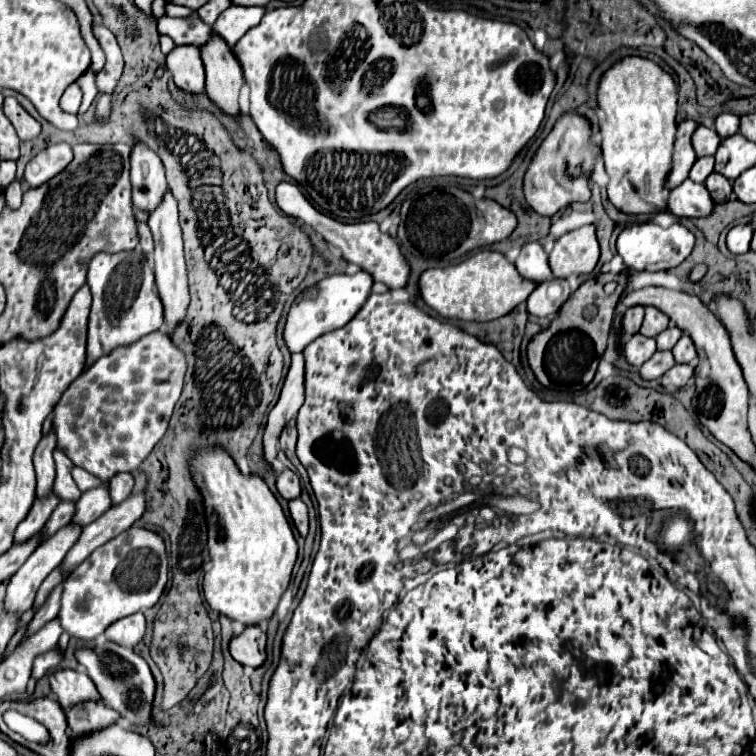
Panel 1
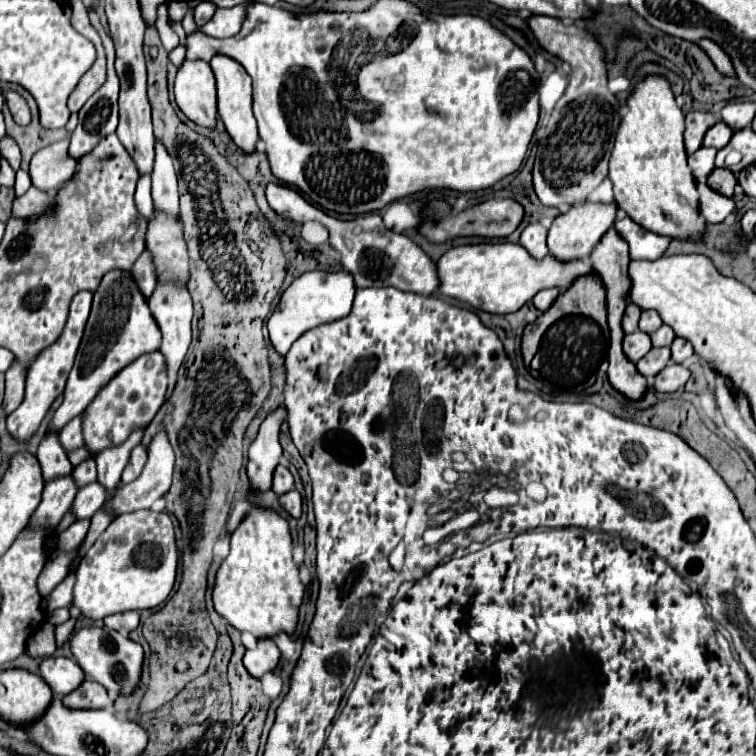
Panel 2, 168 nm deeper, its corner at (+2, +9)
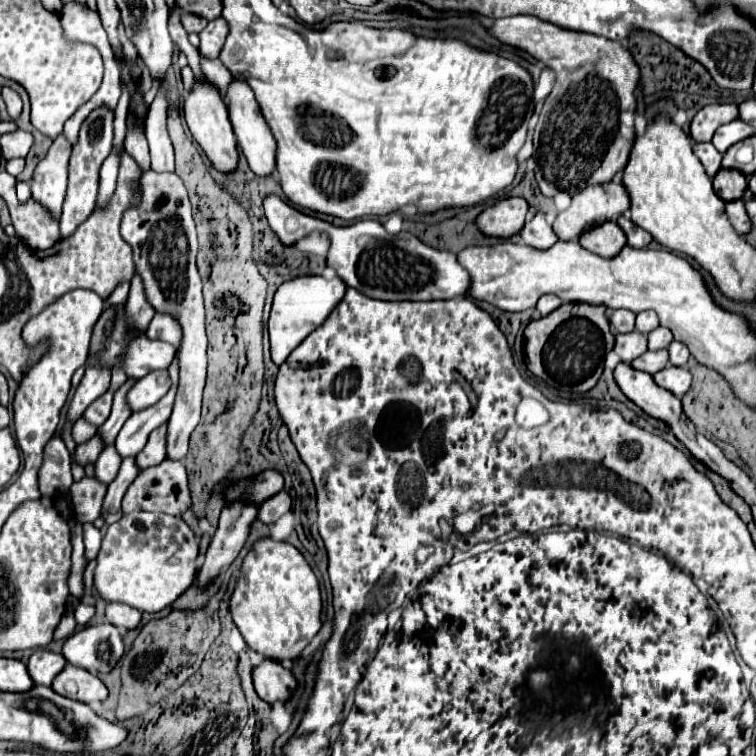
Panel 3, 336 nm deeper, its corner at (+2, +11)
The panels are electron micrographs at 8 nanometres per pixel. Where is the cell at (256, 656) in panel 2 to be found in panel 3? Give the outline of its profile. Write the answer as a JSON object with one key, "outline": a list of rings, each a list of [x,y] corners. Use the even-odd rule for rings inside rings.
{"outline":[[[263,659],[253,669],[253,683],[257,695],[267,703],[289,699],[291,691],[297,685],[291,669],[287,669],[283,663],[275,659]]]}

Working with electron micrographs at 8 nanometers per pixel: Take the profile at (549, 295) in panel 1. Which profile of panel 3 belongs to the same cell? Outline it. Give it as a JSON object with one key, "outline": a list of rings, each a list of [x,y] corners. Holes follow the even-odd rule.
{"outline":[[[543,295],[539,301],[537,301],[537,309],[541,311],[541,315],[547,315],[551,311],[555,311],[563,301],[555,295]]]}

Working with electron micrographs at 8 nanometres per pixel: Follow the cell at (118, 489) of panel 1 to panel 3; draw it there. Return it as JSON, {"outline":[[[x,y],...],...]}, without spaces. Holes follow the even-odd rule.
{"outline":[[[161,425],[149,435],[145,449],[135,457],[135,461],[139,471],[143,471],[151,465],[159,465],[163,459],[165,459],[165,425]]]}

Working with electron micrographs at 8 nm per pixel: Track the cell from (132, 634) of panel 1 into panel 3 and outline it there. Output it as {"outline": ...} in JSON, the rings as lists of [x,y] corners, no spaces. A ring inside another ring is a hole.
{"outline":[[[109,603],[107,605],[107,621],[113,623],[115,627],[121,627],[121,629],[135,629],[141,621],[141,611],[133,609],[129,605]]]}

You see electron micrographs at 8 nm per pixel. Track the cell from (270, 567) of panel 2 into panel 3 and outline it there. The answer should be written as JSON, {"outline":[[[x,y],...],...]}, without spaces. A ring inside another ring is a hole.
{"outline":[[[261,537],[253,543],[253,549],[243,559],[241,571],[237,575],[237,585],[229,597],[231,605],[231,617],[237,629],[241,631],[243,639],[247,645],[265,657],[285,661],[285,659],[295,659],[307,645],[309,641],[317,635],[321,627],[321,593],[319,593],[319,583],[315,573],[311,571],[309,563],[305,557],[289,543],[283,541],[273,541],[271,537]]]}

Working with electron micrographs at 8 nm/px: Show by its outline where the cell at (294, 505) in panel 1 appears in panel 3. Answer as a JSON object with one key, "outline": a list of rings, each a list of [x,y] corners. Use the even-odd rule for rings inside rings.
{"outline":[[[281,491],[281,493],[269,497],[267,501],[263,501],[259,505],[257,519],[261,519],[263,523],[271,525],[271,523],[275,523],[279,517],[283,517],[289,511],[291,511],[291,495],[287,491]]]}

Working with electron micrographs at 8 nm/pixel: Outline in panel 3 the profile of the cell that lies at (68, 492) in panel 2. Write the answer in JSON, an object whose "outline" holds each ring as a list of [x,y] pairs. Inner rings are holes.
{"outline":[[[91,437],[87,443],[77,445],[75,453],[71,455],[71,461],[81,467],[87,467],[95,463],[95,457],[99,457],[101,451],[103,451],[103,443],[99,441],[99,437]]]}

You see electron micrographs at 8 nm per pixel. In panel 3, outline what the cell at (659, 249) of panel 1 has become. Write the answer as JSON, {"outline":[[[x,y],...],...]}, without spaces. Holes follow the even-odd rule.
{"outline":[[[621,215],[621,217],[617,219],[617,223],[619,223],[619,227],[625,231],[625,235],[627,235],[627,245],[631,245],[631,247],[635,247],[635,249],[643,249],[643,247],[647,247],[647,245],[653,241],[653,237],[651,237],[645,229],[637,227],[627,215]]]}

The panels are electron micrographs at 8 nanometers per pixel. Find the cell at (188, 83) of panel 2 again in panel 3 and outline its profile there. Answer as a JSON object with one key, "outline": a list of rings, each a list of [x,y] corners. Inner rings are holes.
{"outline":[[[195,81],[191,91],[185,97],[185,121],[189,125],[191,135],[195,141],[203,147],[207,157],[213,161],[213,165],[219,171],[233,171],[237,167],[237,141],[227,117],[227,105],[223,101],[223,95],[219,93],[219,87],[215,87],[209,81]]]}

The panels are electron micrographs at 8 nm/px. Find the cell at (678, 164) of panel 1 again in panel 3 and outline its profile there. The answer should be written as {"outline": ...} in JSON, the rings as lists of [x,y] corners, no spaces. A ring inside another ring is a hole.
{"outline":[[[715,103],[707,105],[697,111],[697,115],[691,121],[689,137],[693,143],[711,141],[717,127],[725,125],[727,121],[737,119],[737,105],[735,103]]]}

